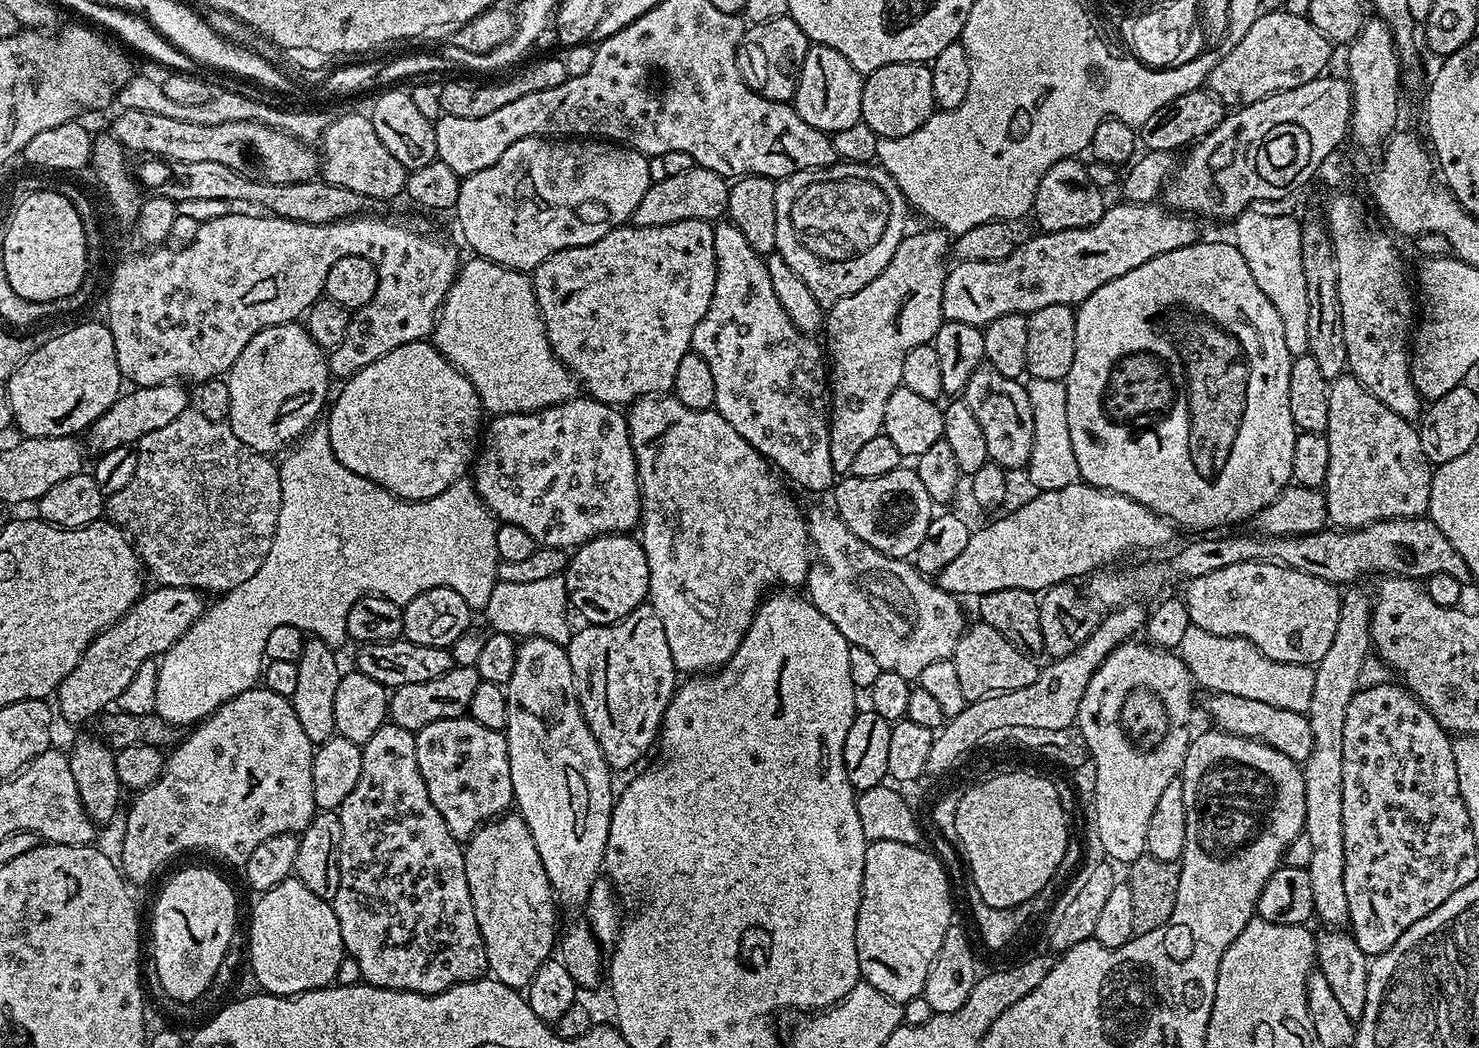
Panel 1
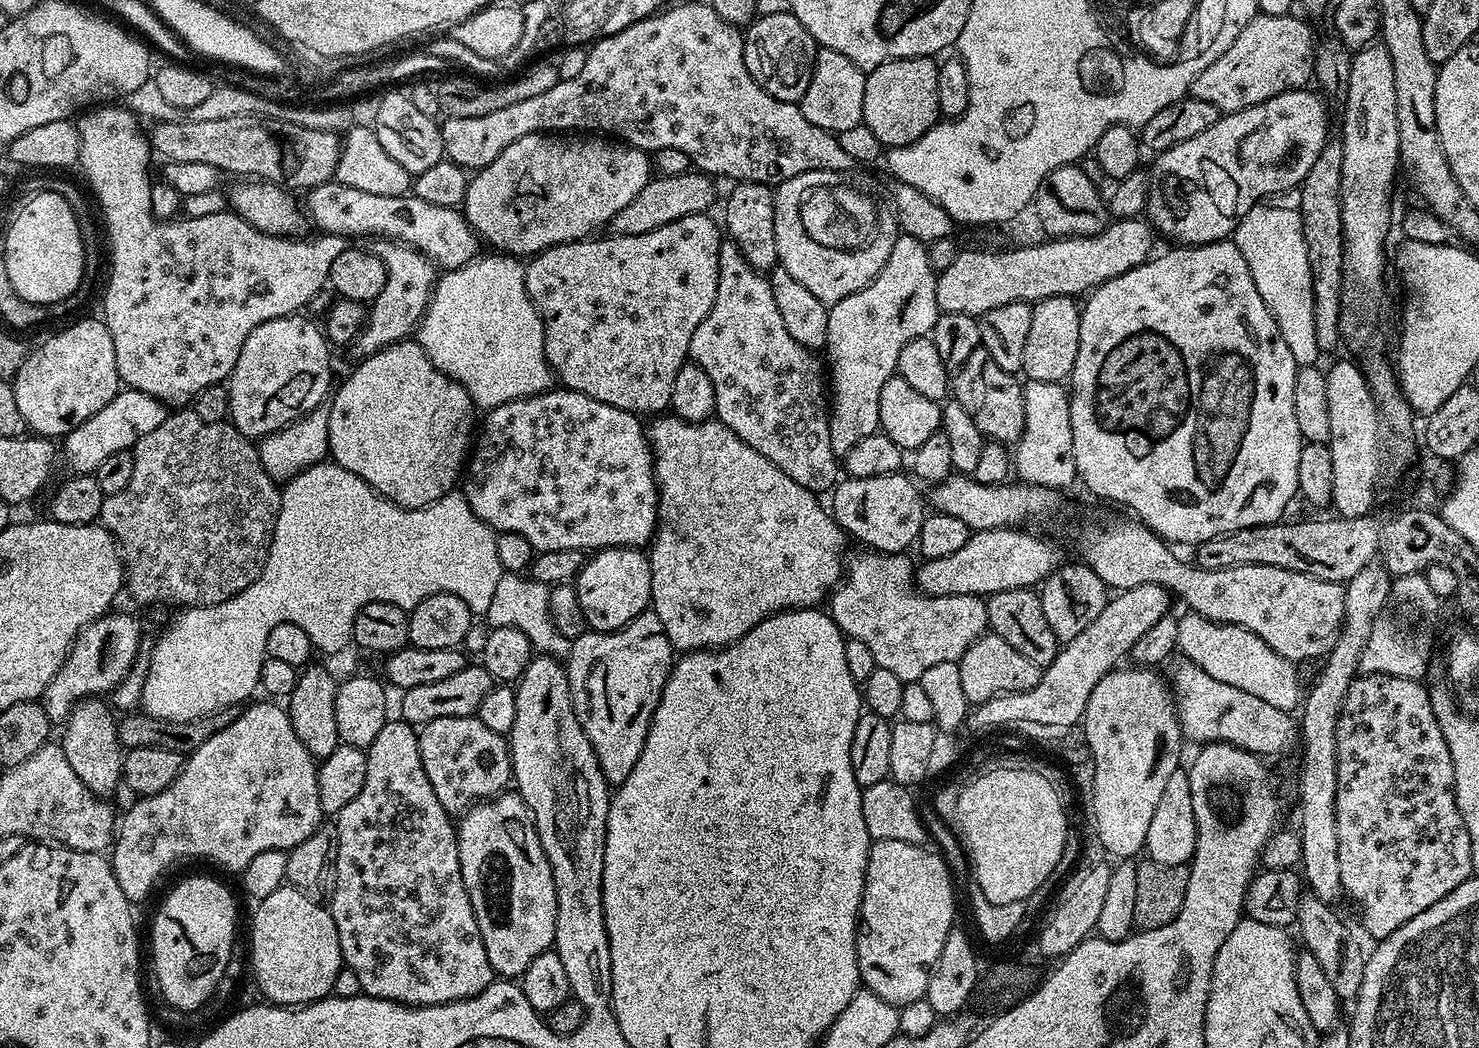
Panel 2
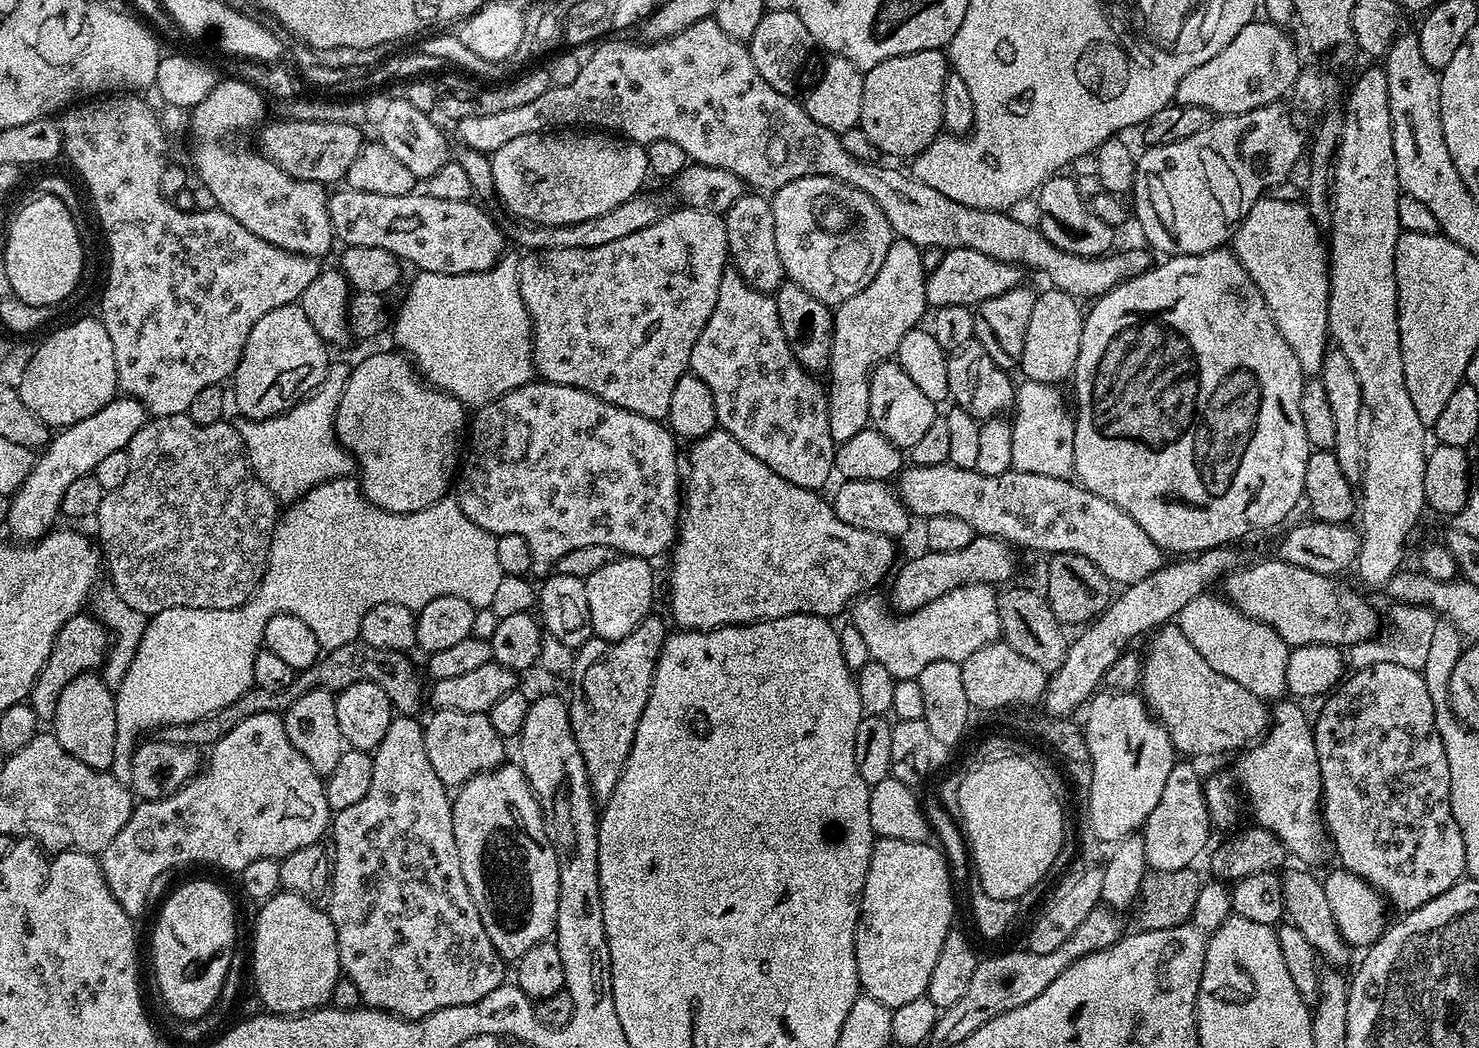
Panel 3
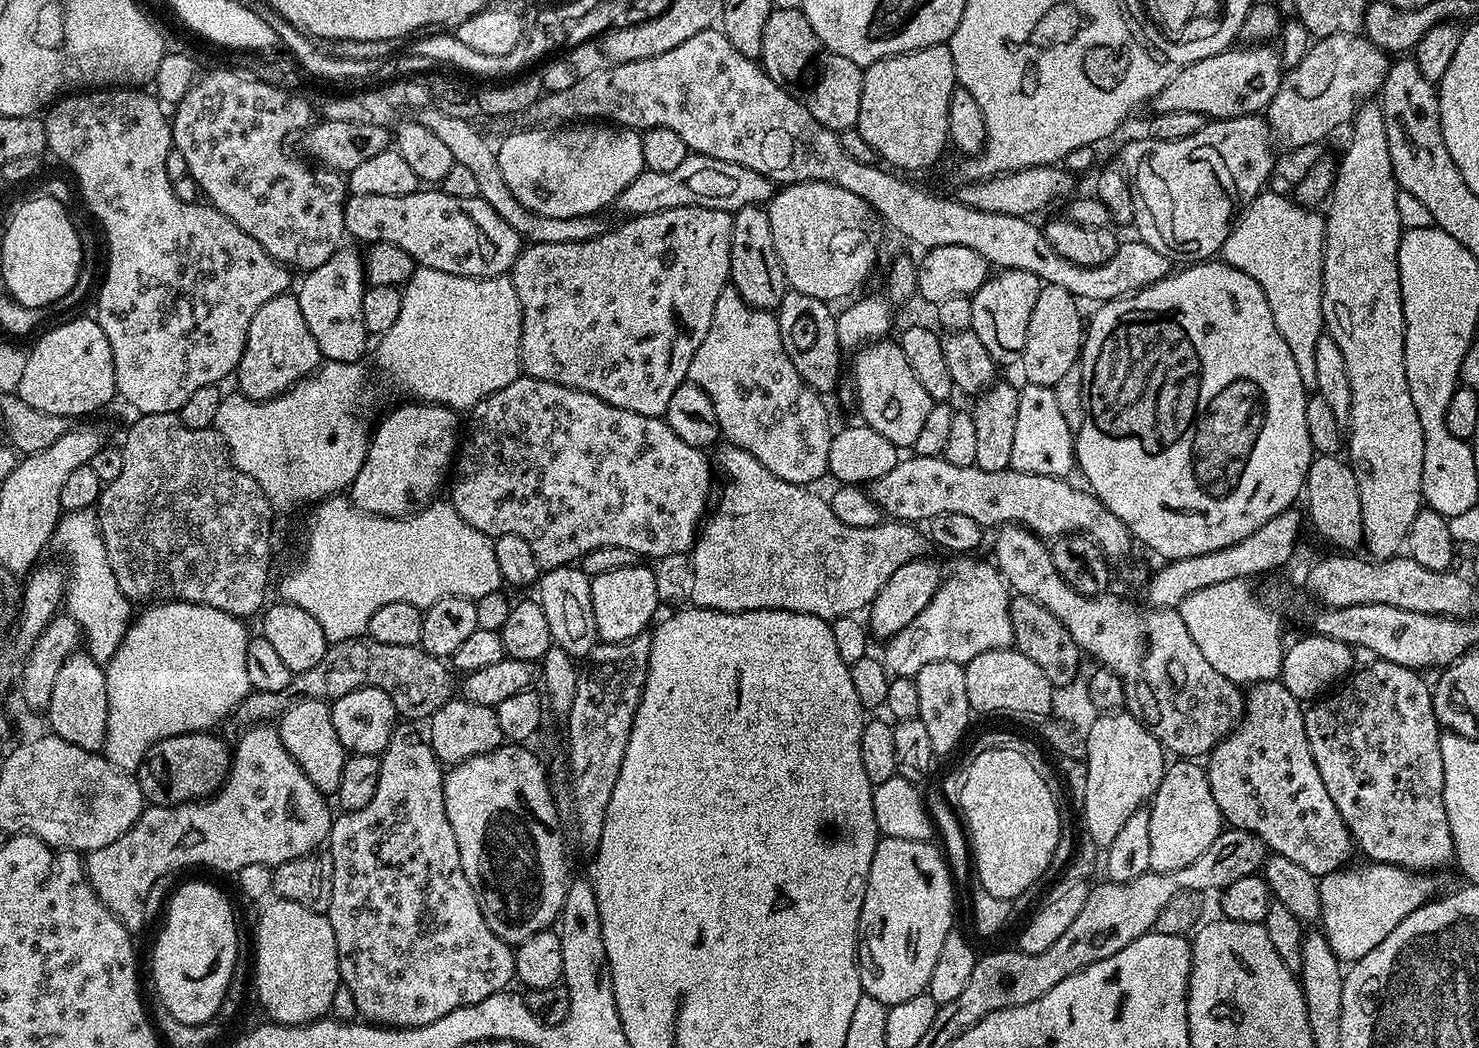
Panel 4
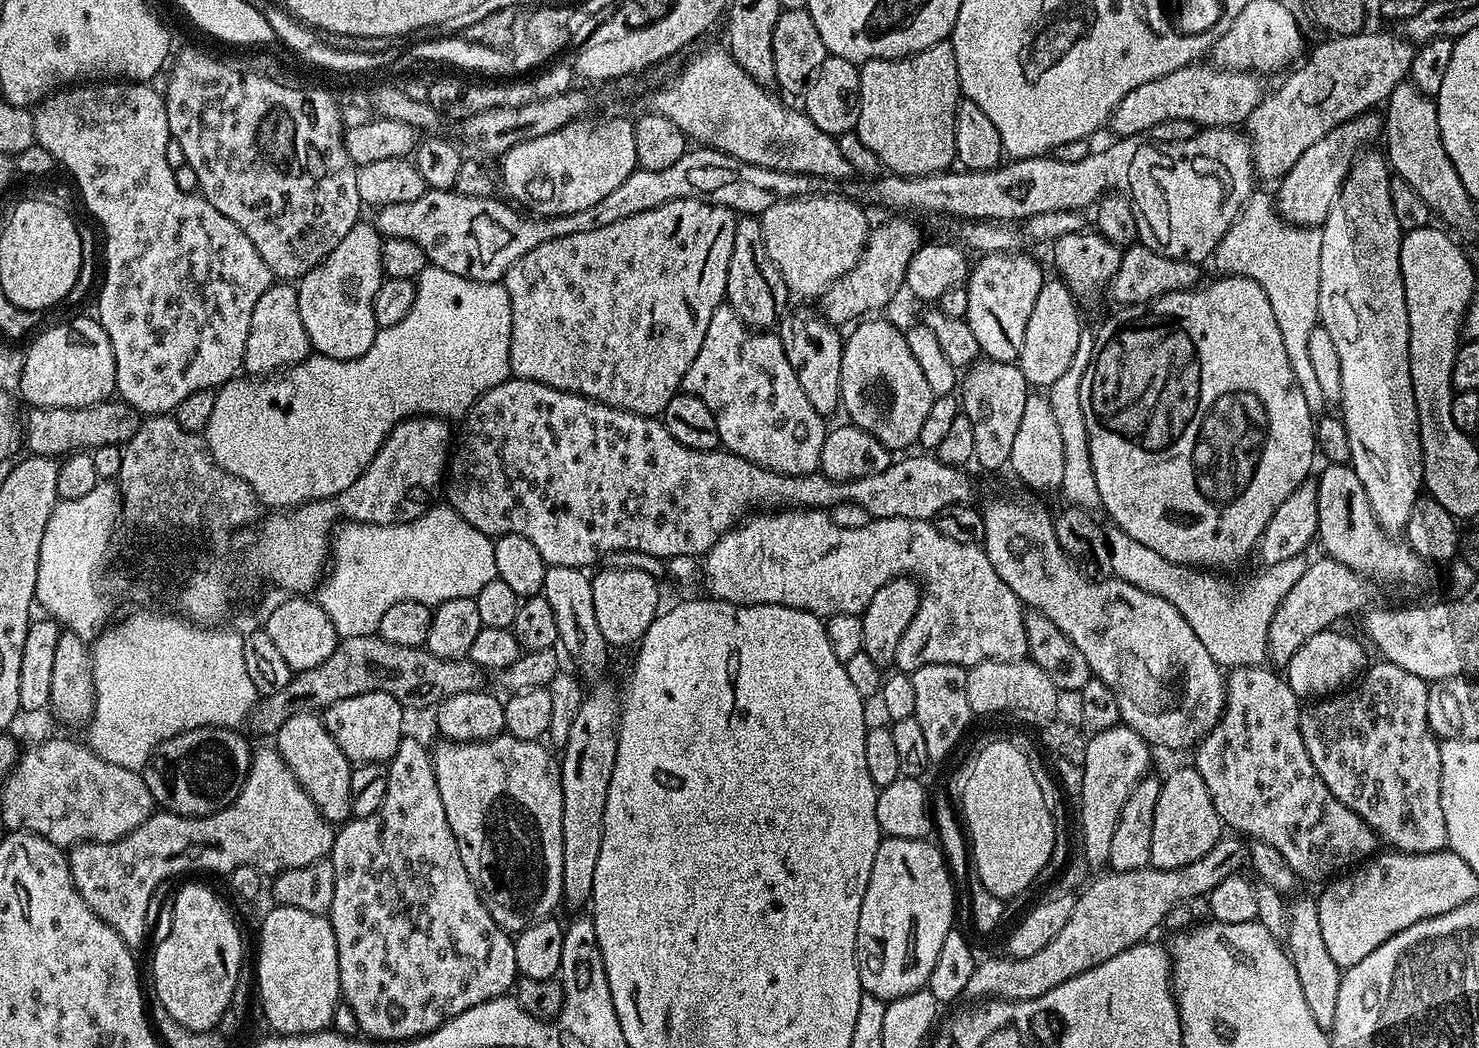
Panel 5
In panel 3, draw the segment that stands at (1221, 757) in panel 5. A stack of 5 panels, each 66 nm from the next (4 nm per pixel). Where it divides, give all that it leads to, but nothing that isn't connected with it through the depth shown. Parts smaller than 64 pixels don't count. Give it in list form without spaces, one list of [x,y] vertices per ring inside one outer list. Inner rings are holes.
[[[1281,698],[1271,705],[1268,731],[1255,744],[1243,749],[1235,757],[1237,760],[1234,780],[1246,801],[1246,808],[1248,804],[1253,818],[1256,819],[1253,821],[1259,827],[1276,835],[1293,857],[1297,856],[1298,859],[1305,860],[1305,862],[1300,862],[1308,865],[1319,862],[1320,847],[1326,844],[1326,829],[1322,819],[1320,767],[1318,766],[1316,743],[1312,737],[1312,724],[1310,716],[1307,716],[1295,703],[1299,704],[1295,699]]]

